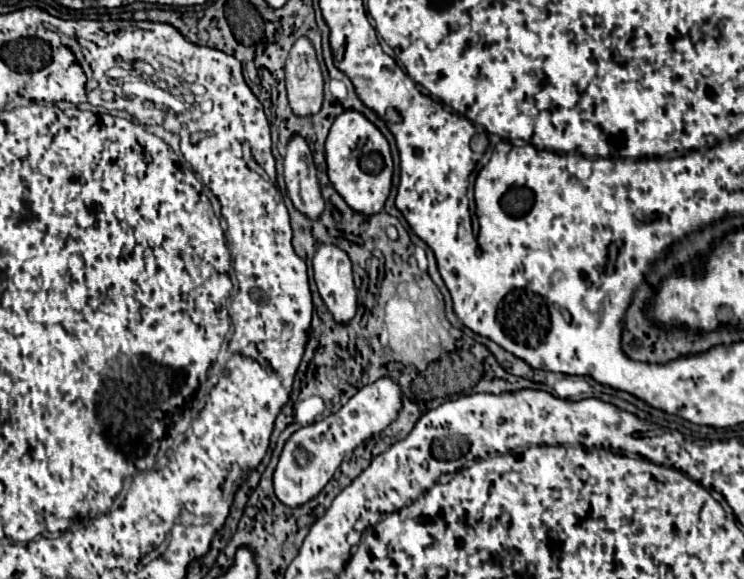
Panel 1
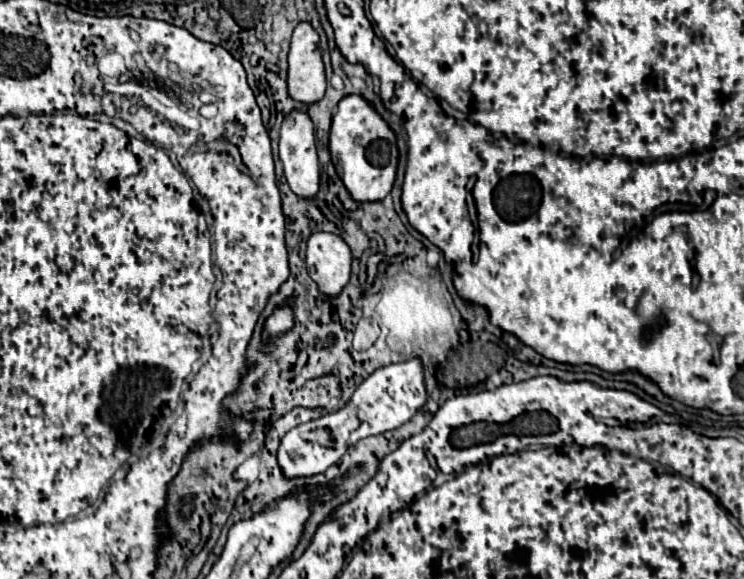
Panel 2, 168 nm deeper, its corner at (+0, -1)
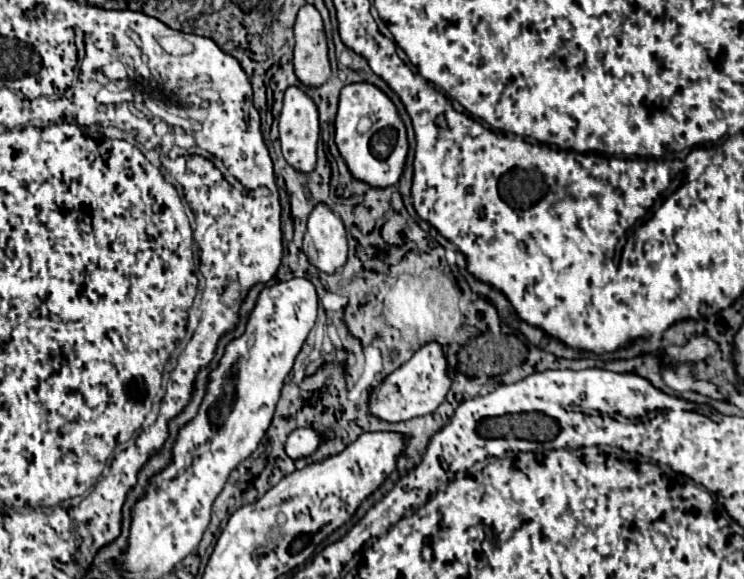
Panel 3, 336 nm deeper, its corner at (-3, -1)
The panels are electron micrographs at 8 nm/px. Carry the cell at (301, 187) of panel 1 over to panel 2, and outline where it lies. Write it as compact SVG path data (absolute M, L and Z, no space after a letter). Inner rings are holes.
M292 110L288 116L284 116L280 126L280 160L284 164L284 174L294 190L294 194L302 198L312 198L318 192L320 182L320 164L316 156L316 142L314 142L314 122L306 112Z

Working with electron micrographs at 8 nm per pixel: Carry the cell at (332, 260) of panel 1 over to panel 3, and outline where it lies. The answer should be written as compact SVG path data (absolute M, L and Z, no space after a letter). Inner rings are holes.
M323 204L315 206L309 216L303 252L307 254L309 262L325 274L333 274L347 262L347 238L343 222Z

